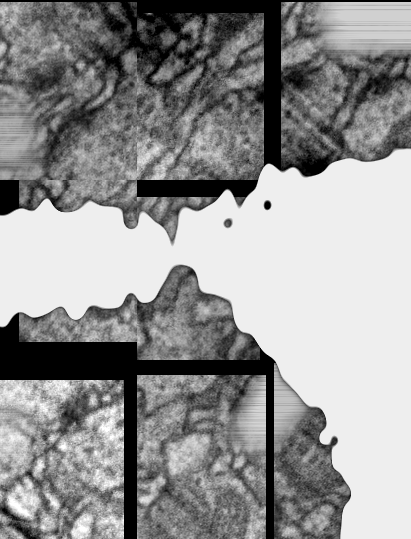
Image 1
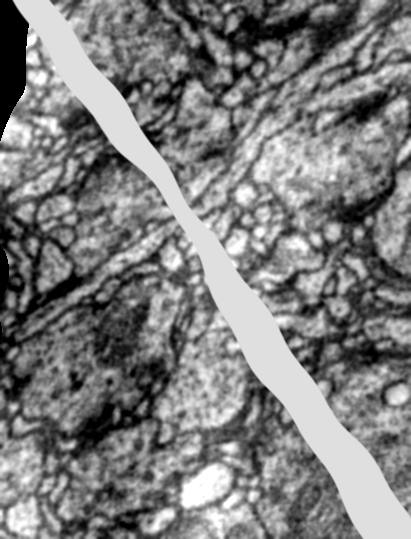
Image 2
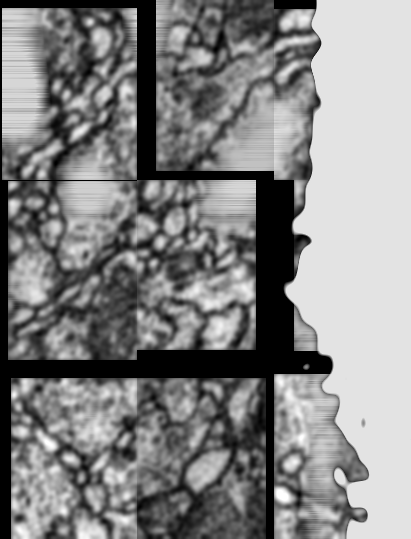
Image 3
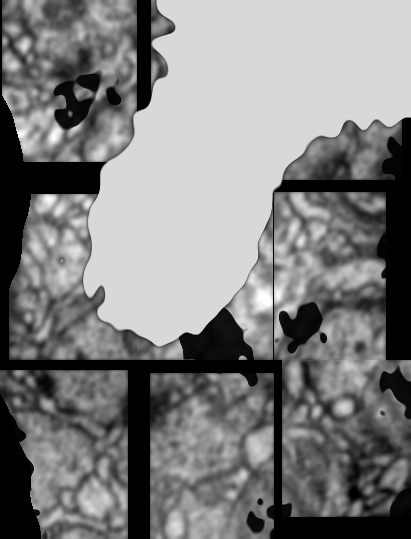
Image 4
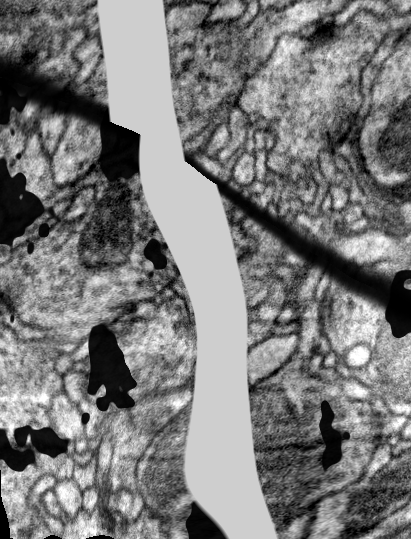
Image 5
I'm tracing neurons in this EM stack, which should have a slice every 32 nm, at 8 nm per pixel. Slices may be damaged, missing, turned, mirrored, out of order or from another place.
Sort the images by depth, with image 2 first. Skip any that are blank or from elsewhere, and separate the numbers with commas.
2, 1, 4, 5, 3

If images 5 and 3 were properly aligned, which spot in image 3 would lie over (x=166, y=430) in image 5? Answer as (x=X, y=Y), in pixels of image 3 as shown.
(x=186, y=528)

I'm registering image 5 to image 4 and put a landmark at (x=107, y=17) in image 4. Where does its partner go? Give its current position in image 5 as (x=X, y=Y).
(x=59, y=15)

